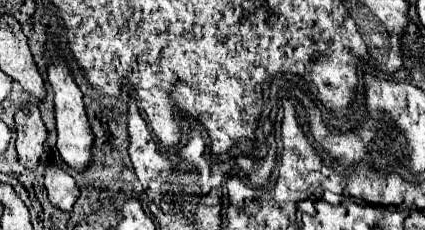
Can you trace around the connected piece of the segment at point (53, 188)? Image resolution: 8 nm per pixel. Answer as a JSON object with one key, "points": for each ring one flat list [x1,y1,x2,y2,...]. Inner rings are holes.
{"points":[[49,163,45,169,45,189,49,193,49,201,63,211,69,211,79,197,79,187,75,179,53,163]]}

